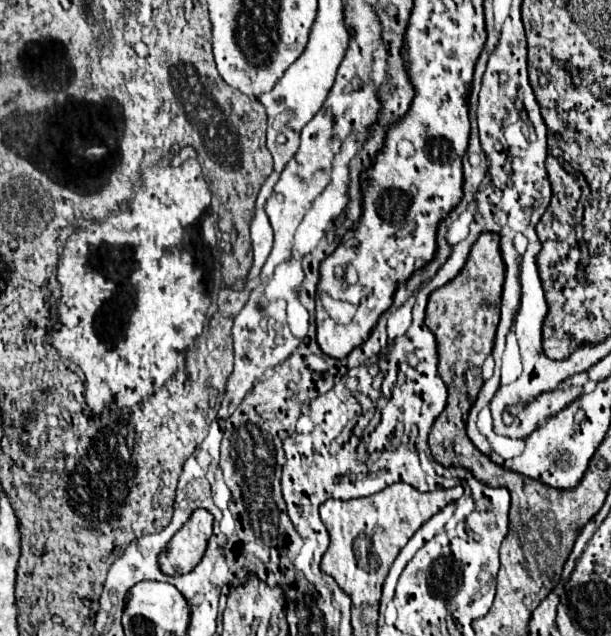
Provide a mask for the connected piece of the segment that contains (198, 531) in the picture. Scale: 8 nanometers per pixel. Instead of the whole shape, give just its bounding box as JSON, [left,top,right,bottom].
[159,510,213,576]

